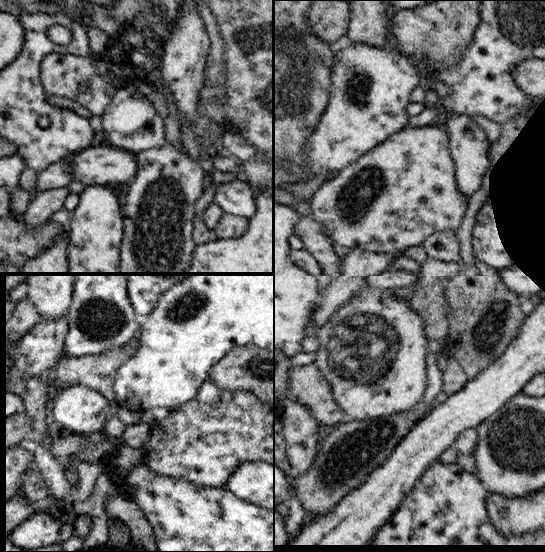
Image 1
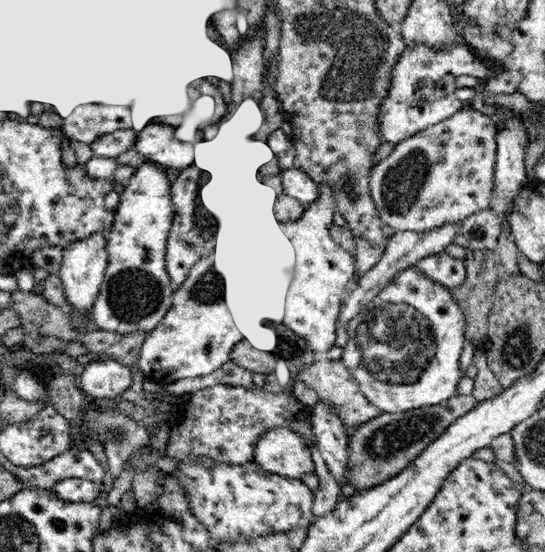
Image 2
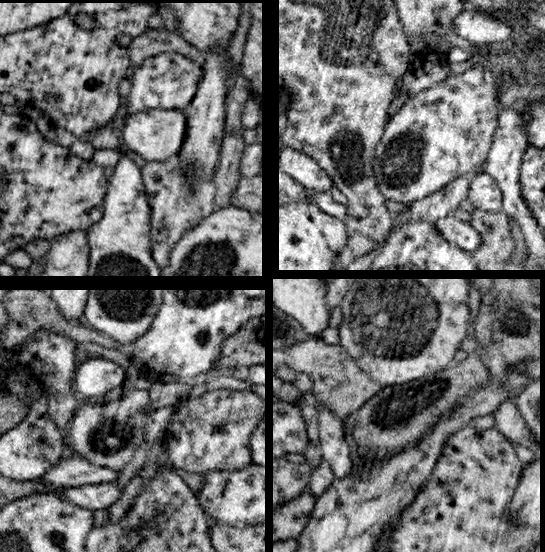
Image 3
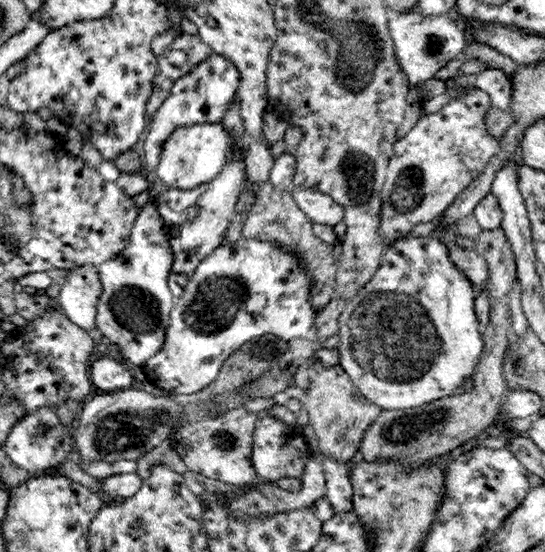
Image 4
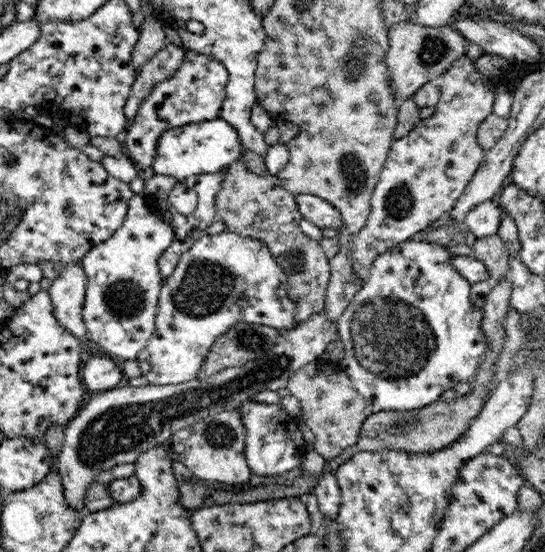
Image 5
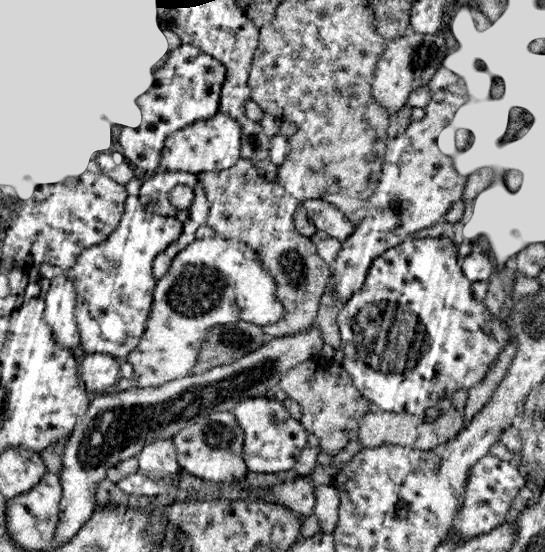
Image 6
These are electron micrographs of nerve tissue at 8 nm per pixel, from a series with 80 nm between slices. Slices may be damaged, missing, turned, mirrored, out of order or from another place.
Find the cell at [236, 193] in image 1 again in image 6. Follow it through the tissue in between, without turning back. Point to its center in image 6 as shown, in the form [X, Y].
[325, 217]

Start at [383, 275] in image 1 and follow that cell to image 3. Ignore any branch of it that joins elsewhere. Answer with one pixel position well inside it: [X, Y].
[461, 234]

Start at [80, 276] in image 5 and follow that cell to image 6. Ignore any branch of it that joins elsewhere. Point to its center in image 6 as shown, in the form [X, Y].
[60, 299]

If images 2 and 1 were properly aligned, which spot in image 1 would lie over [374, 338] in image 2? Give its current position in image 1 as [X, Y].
[341, 344]

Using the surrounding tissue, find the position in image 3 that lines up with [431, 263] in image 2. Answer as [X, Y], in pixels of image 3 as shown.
[437, 229]

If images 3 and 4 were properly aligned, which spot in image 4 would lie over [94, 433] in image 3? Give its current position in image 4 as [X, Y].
[105, 427]

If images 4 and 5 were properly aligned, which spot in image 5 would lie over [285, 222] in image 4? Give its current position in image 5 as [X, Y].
[278, 217]

